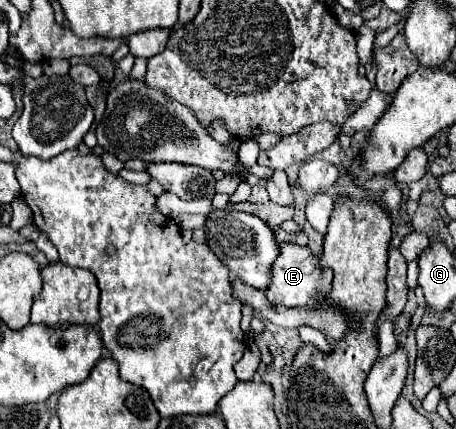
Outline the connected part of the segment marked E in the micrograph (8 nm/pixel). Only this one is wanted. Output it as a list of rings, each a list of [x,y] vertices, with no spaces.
[[[289,242],[279,244],[279,256],[275,258],[271,266],[271,284],[265,290],[265,296],[271,304],[301,306],[301,308],[319,306],[325,302],[323,296],[329,286],[331,286],[331,272],[319,266],[319,260],[311,254],[309,248],[299,246],[299,244],[289,244]]]

